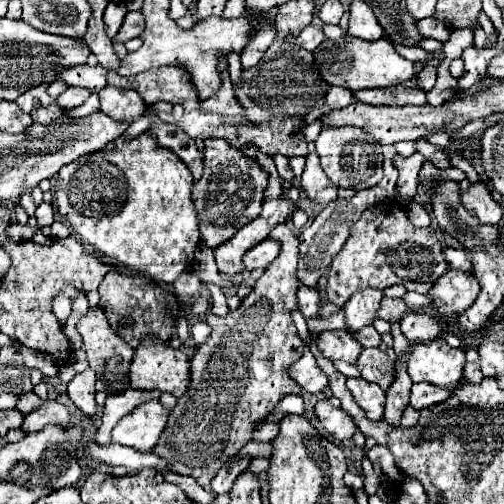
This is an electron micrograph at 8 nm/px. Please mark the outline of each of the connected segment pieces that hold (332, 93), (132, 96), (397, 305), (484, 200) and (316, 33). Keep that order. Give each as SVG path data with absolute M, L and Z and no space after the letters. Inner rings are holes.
M330 87L324 101L330 109L342 109L354 101L354 93L344 87Z
M106 85L100 93L100 109L118 123L132 123L146 113L146 103L136 91Z
M384 297L376 317L384 319L384 321L400 321L404 313L406 313L406 305L404 305L402 299L388 299L388 297Z
M476 183L472 185L466 193L460 195L462 205L466 207L466 211L474 217L480 219L480 223L490 223L490 225L498 225L502 219L502 207L492 199L490 189L484 183Z
M308 25L300 31L300 35L296 37L296 45L306 49L306 51L314 51L322 41L324 41L324 33L320 31L320 27L314 27L314 25Z

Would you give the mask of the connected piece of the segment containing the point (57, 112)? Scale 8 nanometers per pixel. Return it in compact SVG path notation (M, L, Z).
M52 103L52 105L48 105L48 107L34 109L30 115L32 115L32 119L34 119L36 123L40 123L40 125L48 127L48 125L56 123L56 121L62 117L62 109L60 109L56 103Z

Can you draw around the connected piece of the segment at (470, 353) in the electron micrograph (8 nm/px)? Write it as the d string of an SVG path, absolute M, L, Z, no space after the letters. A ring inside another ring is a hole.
M468 349L466 351L466 363L464 363L464 379L468 383L480 383L482 381L482 371L478 367L478 351L476 349Z

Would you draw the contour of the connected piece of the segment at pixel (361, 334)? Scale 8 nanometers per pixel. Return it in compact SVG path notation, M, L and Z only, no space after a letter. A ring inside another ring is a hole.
M372 325L364 327L364 329L358 331L358 335L354 335L354 337L356 337L356 341L358 341L362 347L378 347L378 345L382 343L378 331L376 331Z

